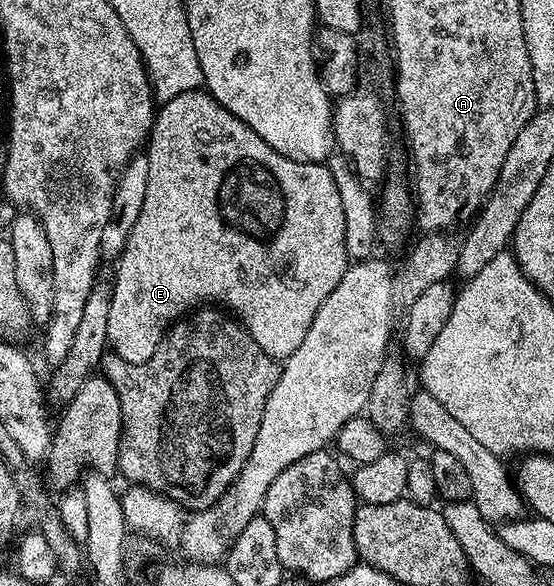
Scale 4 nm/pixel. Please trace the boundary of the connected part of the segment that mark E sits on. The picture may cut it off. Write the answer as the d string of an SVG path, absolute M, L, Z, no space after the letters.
M202 88L180 92L180 96L172 96L172 100L163 102L157 107L154 116L154 127L150 130L148 145L145 147L144 153L148 160L148 188L144 195L144 204L140 208L140 216L136 219L136 225L132 227L132 236L128 236L128 244L124 248L124 252L118 257L116 263L118 271L114 274L114 280L112 279L113 290L111 292L111 308L109 309L107 324L109 349L116 356L120 356L120 360L128 360L128 364L144 364L144 360L148 360L148 356L152 356L152 352L156 352L156 348L162 342L162 338L166 335L167 330L179 318L183 317L187 312L193 311L199 304L217 304L219 307L229 311L237 321L242 323L242 327L252 336L252 340L256 340L256 344L260 344L260 348L264 348L264 352L268 352L268 356L279 360L290 358L292 352L296 352L296 348L300 348L300 343L303 342L304 336L308 336L308 328L312 324L316 312L320 312L320 304L324 304L324 300L328 300L328 296L332 296L332 288L336 288L336 284L340 284L340 280L344 276L348 265L348 255L345 246L344 209L340 202L340 188L337 187L338 178L335 171L333 169L330 171L329 165L320 162L297 162L280 152L276 152L276 148L272 148L263 138L256 136L256 132L252 132L252 128L248 128L248 124L244 124L244 120L232 116L232 112L228 112L228 108L224 108L209 92Z

